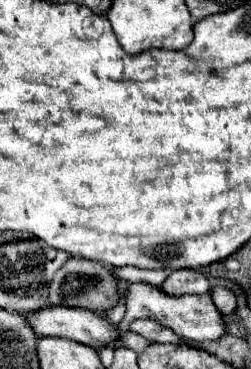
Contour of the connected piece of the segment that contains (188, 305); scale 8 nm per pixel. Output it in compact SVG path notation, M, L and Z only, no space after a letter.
M131 284L127 290L127 298L125 298L126 313L122 322L117 325L121 336L129 328L129 324L137 318L151 318L157 320L159 324L171 328L173 332L177 332L179 336L193 340L193 342L205 342L205 340L219 340L223 336L227 336L227 328L225 328L225 320L219 314L217 306L211 300L211 292L199 294L199 296L167 296L161 292L161 288L149 286L149 284Z

